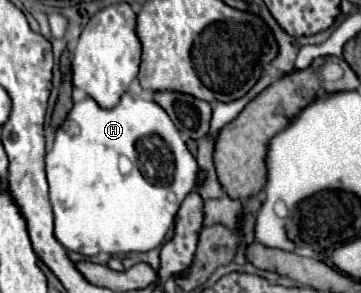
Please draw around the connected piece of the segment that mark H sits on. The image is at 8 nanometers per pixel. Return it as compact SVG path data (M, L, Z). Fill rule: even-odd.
M125 93L113 109L101 109L91 97L75 103L56 130L53 149L45 155L45 165L49 199L55 213L55 237L65 249L85 257L93 257L101 251L117 255L159 247L173 227L183 199L195 189L197 177L197 161L189 153L169 115L157 103L131 93ZM70 122L79 125L79 135L69 135Z

